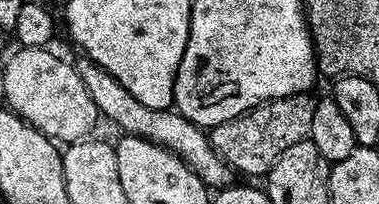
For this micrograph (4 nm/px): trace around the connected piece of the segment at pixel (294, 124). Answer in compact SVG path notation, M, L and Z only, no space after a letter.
M307 93L284 99L268 99L261 106L210 128L211 147L228 163L232 172L266 176L273 165L277 165L277 157L281 157L289 145L297 145L297 141L310 136L314 108L315 99Z

